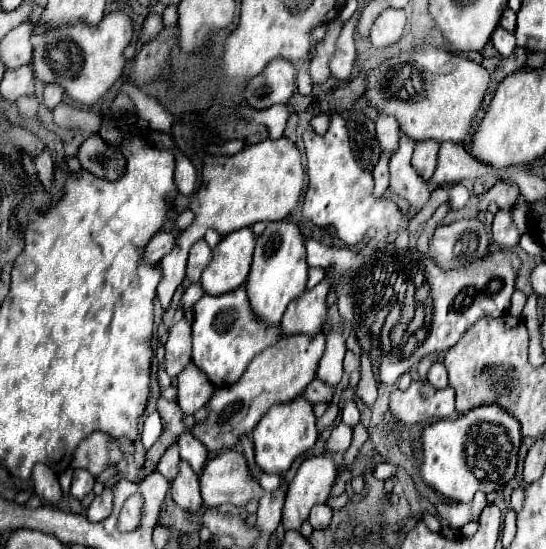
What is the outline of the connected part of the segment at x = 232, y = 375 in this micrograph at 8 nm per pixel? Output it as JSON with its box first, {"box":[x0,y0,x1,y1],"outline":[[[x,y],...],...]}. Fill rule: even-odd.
{"box":[193,285,283,387],"outline":[[[241,285],[235,291],[223,295],[205,293],[195,303],[195,321],[193,321],[193,363],[209,377],[217,387],[231,385],[239,381],[249,361],[263,349],[277,345],[281,341],[283,329],[281,323],[265,325],[247,299],[247,287]]]}

